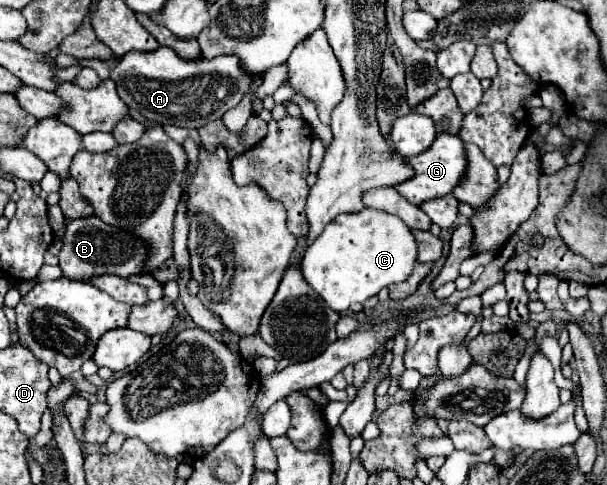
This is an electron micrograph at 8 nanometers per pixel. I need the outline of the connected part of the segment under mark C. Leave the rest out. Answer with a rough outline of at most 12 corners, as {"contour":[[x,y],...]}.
{"contour":[[340,213],[304,251],[304,281],[338,313],[416,263],[396,215]]}

